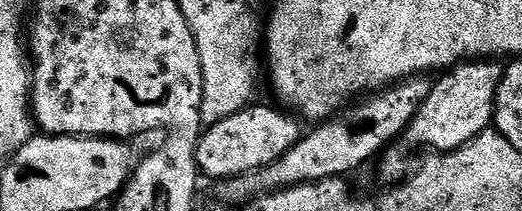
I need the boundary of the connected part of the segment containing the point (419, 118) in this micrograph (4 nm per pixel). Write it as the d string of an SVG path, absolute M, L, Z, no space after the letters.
M466 61L459 63L444 72L438 78L441 80L433 83L427 101L423 101L423 109L415 113L411 125L404 133L403 141L386 147L380 156L381 179L389 183L385 185L404 183L409 178L411 174L409 147L429 147L425 149L433 153L454 151L493 127L497 90L505 76L505 67L497 63L500 62Z

